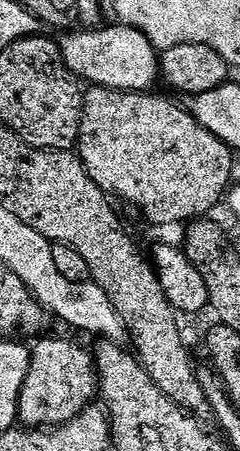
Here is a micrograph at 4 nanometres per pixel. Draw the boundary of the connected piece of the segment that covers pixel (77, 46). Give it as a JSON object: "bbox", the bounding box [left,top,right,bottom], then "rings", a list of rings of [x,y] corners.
{"bbox":[64,22,159,92],"rings":[[[114,22],[111,28],[99,26],[93,30],[67,32],[64,39],[64,59],[68,70],[87,85],[115,88],[121,92],[144,92],[153,89],[154,83],[159,83],[159,53],[140,30]]]}

